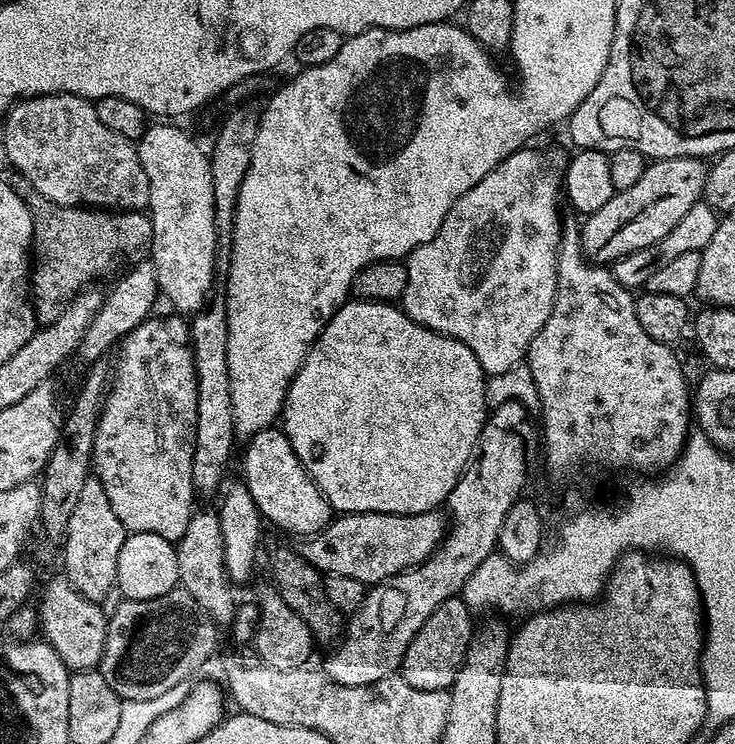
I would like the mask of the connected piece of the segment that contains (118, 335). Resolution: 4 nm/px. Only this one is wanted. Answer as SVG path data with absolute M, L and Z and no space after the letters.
M151 259L139 260L136 264L131 265L120 278L121 280L112 289L107 289L98 314L94 314L94 318L80 342L78 356L81 356L85 362L101 359L108 354L104 352L110 351L109 353L111 353L124 339L127 332L134 330L143 320L149 319L153 315L152 307L156 304L156 296L158 300L160 287L156 277L156 267L152 264Z

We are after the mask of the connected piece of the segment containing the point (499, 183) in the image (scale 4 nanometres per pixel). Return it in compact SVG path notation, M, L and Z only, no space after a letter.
M525 146L519 148L514 154L510 154L510 158L506 158L498 166L494 166L494 170L490 170L490 174L486 174L486 178L482 178L482 182L470 186L470 190L466 190L466 194L462 194L462 198L458 198L458 202L454 202L450 214L446 214L438 234L434 234L434 238L430 238L430 242L426 242L408 253L406 257L408 281L402 297L404 313L415 324L421 324L438 334L454 338L458 342L462 342L462 346L470 346L470 350L478 358L482 370L489 377L504 376L506 370L521 367L530 350L530 342L534 342L534 334L538 334L538 330L542 330L542 326L546 326L546 318L550 318L550 310L554 306L556 251L560 245L560 225L562 223L562 215L560 216L556 210L556 203L559 200L562 200L561 177L548 165L548 160L542 153L535 152L532 146Z

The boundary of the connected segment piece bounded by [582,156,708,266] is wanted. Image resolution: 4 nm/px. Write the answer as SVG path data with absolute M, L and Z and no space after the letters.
M679 156L669 160L649 163L648 169L638 178L630 190L615 192L602 206L602 210L587 213L582 232L585 237L600 236L599 263L611 266L626 254L642 250L670 234L678 222L682 222L690 206L701 203L708 169L703 159L694 156Z

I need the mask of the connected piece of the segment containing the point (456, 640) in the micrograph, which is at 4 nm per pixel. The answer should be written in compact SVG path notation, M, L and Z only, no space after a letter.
M451 596L430 618L426 618L426 626L414 634L410 646L400 663L399 675L404 677L414 690L448 690L466 658L466 650L472 641L474 631L474 613L460 596Z

